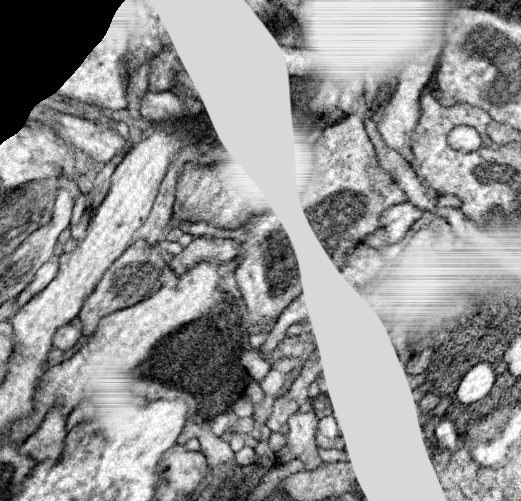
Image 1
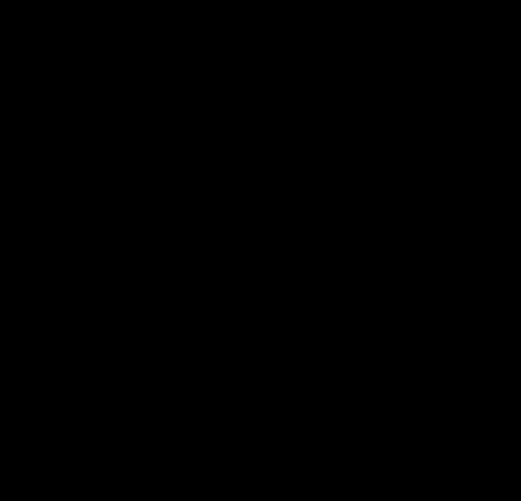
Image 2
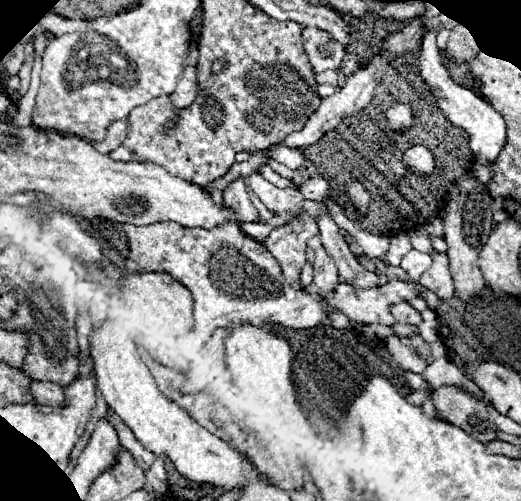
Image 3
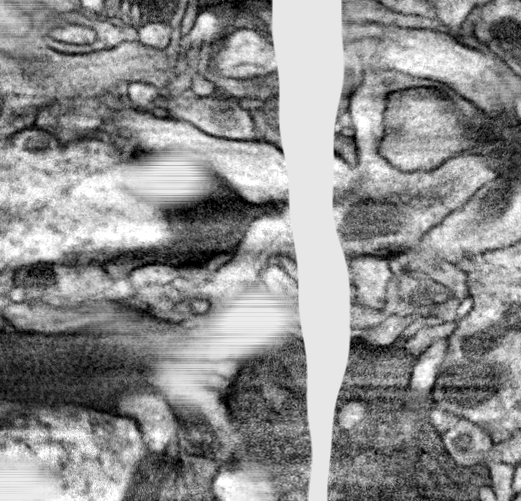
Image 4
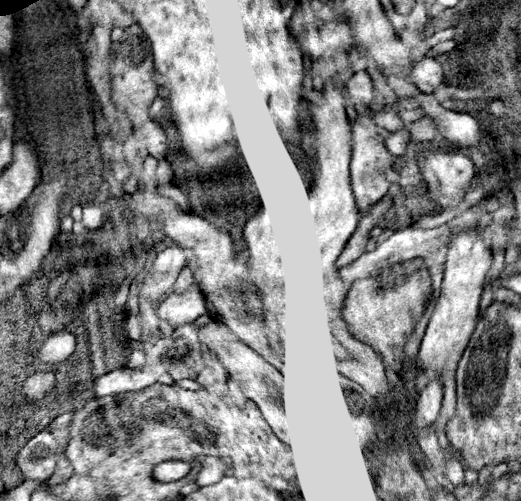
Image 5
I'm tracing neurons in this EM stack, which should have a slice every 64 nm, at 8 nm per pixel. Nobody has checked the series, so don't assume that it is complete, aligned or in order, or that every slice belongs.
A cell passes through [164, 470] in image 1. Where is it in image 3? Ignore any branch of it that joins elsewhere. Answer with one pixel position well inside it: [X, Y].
[453, 403]

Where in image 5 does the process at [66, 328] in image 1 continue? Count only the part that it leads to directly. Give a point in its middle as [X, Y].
[359, 87]

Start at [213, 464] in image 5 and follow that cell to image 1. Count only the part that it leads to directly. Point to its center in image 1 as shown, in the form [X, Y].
[498, 130]

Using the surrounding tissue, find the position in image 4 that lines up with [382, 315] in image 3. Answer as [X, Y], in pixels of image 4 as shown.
[210, 287]

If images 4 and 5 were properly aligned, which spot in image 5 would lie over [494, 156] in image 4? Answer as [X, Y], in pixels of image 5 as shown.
[388, 385]

